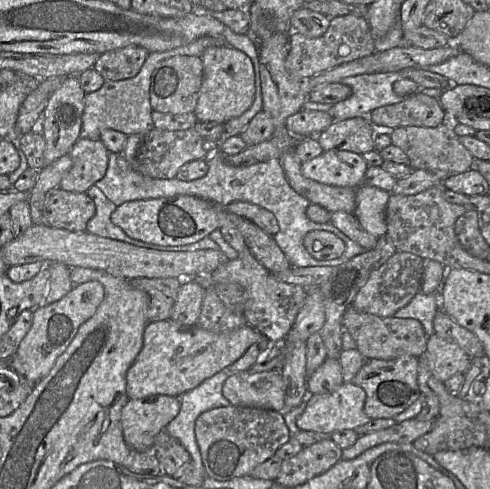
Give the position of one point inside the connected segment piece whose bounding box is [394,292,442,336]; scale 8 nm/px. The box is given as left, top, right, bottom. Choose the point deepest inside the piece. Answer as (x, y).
(423, 307)

